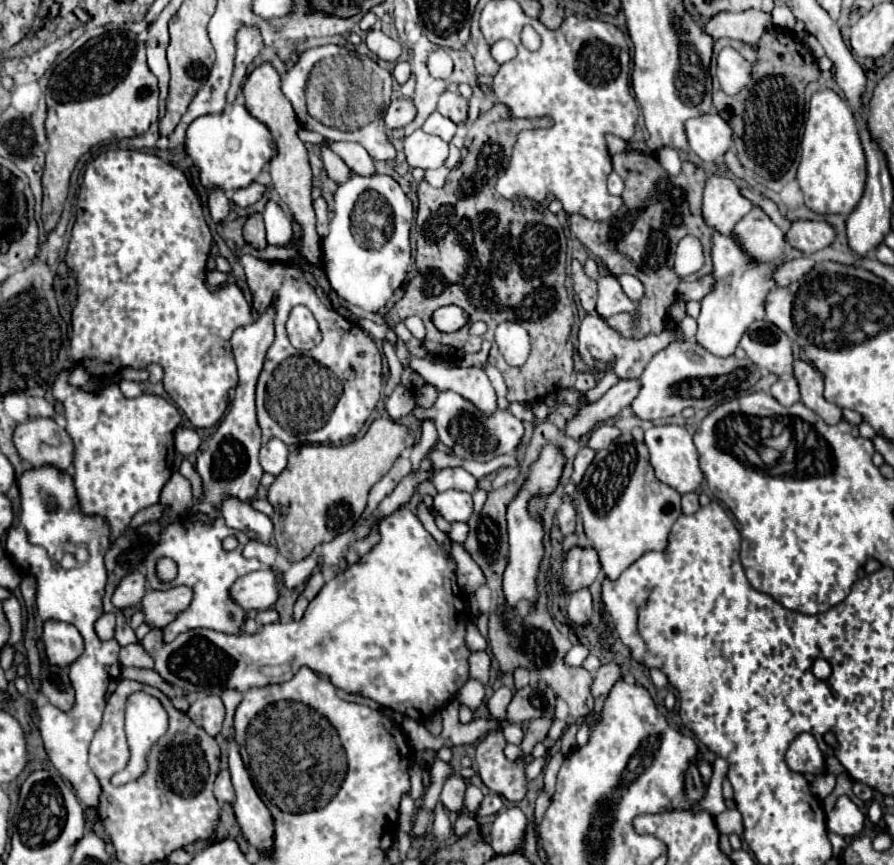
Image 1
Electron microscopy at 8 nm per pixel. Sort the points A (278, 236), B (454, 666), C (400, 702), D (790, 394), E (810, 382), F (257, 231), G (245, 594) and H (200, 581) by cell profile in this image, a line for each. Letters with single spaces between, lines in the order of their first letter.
A
B C
D
E
F
G
H

